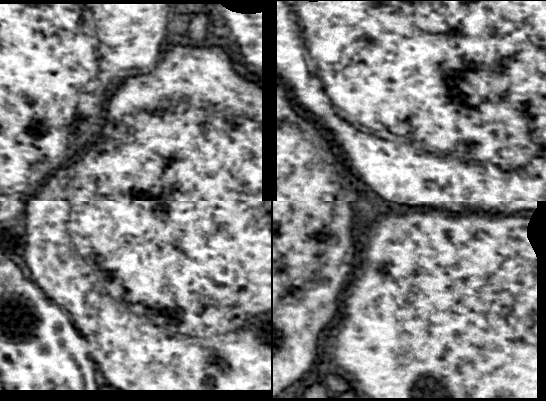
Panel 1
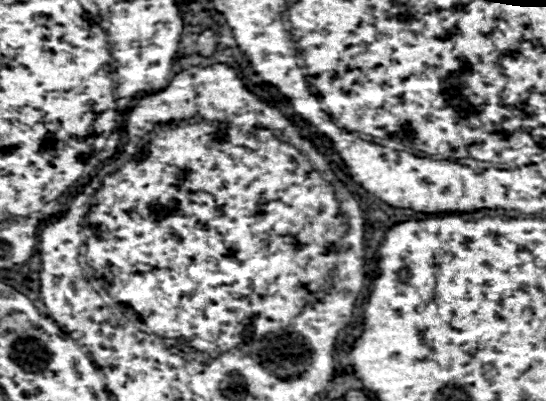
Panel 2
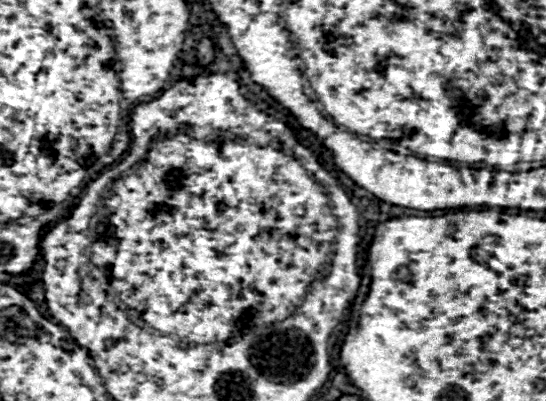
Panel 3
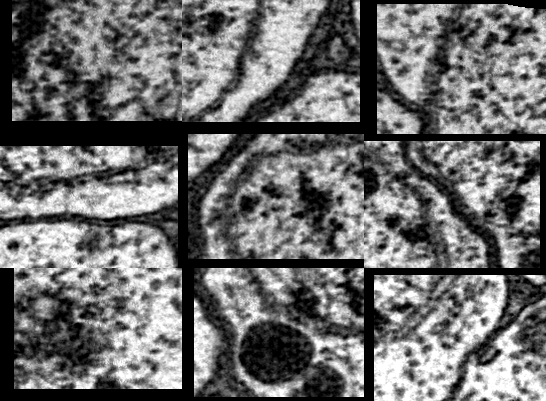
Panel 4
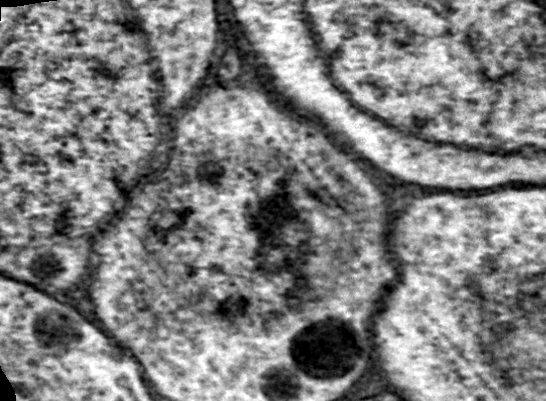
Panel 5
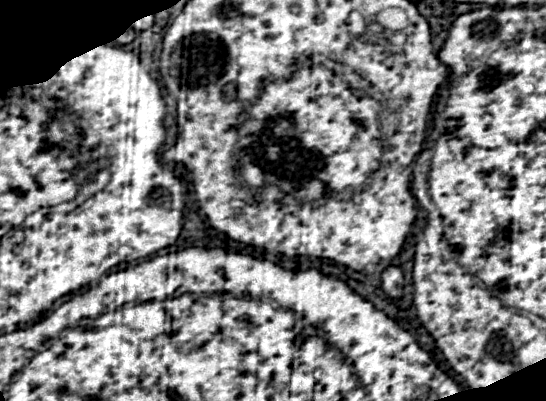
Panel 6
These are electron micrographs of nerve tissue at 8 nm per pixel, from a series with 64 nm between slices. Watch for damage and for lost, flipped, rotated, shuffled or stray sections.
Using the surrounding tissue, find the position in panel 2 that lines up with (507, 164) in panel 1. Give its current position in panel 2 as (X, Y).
(508, 164)

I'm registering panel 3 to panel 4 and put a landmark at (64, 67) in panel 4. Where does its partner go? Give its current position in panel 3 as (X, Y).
(493, 80)

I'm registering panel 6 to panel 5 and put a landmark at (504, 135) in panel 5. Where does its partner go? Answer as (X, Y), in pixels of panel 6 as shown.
(115, 329)

